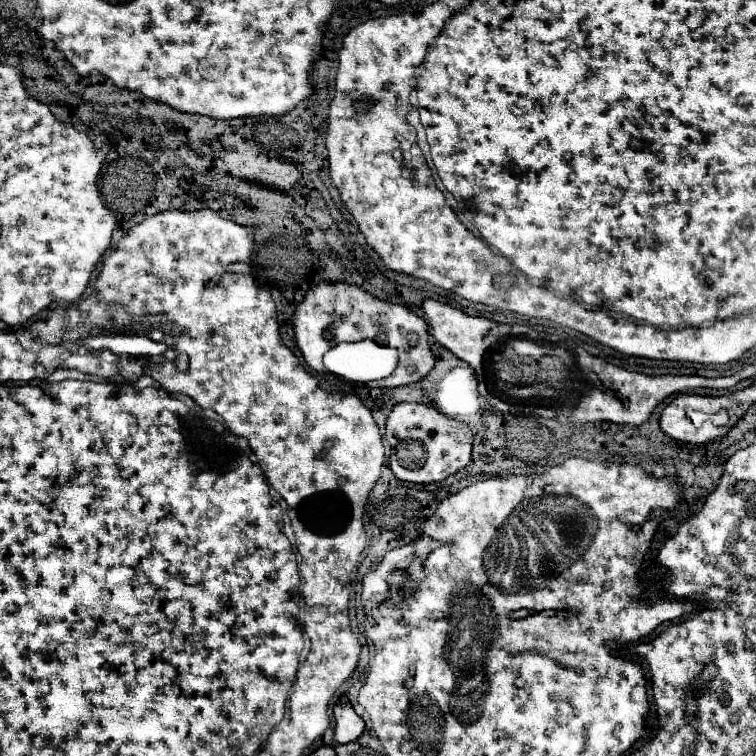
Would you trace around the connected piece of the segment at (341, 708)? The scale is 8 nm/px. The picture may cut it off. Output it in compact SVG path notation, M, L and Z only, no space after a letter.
M341 696L339 704L335 706L335 722L337 722L337 726L335 726L335 742L337 744L355 742L365 730L363 718L353 710L347 696Z

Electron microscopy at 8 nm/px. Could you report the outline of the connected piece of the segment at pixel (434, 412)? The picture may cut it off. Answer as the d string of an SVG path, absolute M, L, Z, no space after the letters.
M399 402L393 406L387 424L385 440L391 446L389 466L399 480L405 482L439 482L457 470L465 468L471 460L473 434L461 420L447 418L437 408L417 402Z

